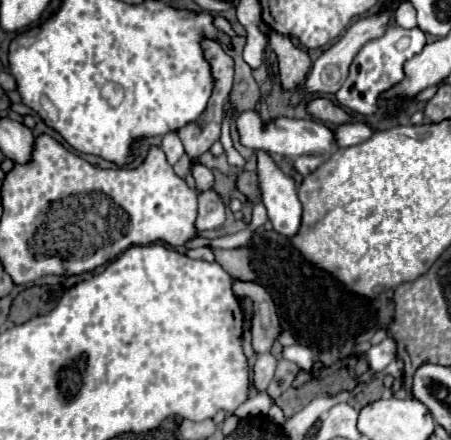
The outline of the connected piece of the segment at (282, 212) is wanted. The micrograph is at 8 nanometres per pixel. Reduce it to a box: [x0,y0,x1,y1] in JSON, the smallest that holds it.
[257,150,301,238]

